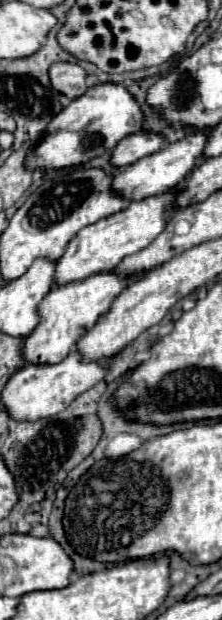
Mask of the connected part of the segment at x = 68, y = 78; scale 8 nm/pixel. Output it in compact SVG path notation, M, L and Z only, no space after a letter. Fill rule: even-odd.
M58 62L50 68L50 80L52 80L52 86L68 96L70 100L74 98L80 98L88 84L86 84L86 70L80 66L80 64L68 64L68 62Z

